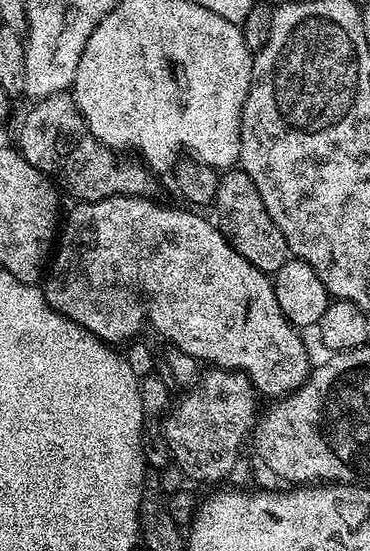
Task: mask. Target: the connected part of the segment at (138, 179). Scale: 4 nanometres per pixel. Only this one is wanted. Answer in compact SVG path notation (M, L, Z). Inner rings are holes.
M70 93L54 94L48 98L38 99L35 106L23 118L23 123L19 126L19 143L17 149L19 153L33 164L42 174L46 174L52 182L58 184L64 191L75 197L79 202L96 202L111 198L115 194L124 194L130 198L144 197L155 186L152 171L143 165L142 161L131 160L135 162L118 162L116 151L109 149L105 144L101 144L89 132L81 112L77 108L74 97Z

